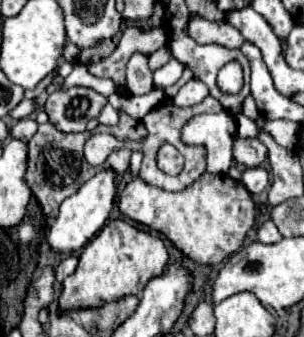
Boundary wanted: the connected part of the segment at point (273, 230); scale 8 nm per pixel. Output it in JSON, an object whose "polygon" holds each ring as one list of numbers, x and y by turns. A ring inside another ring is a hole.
{"polygon":[[265,221,265,223,257,229,257,239,259,239,261,243,277,243,277,241,281,241,283,237,281,237,281,233,277,231,277,227,275,227,273,221]]}

